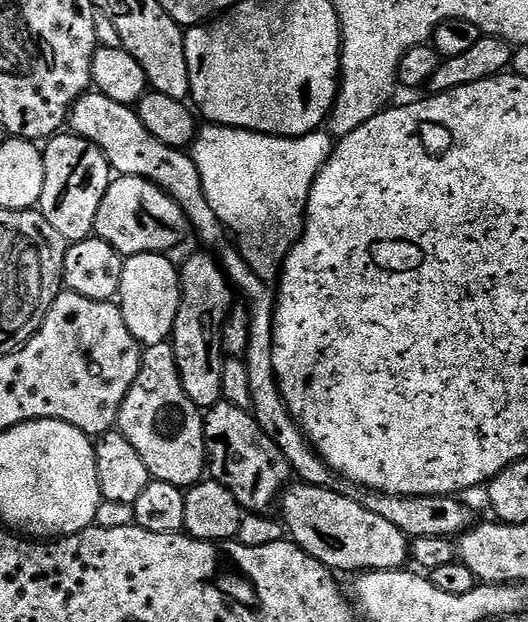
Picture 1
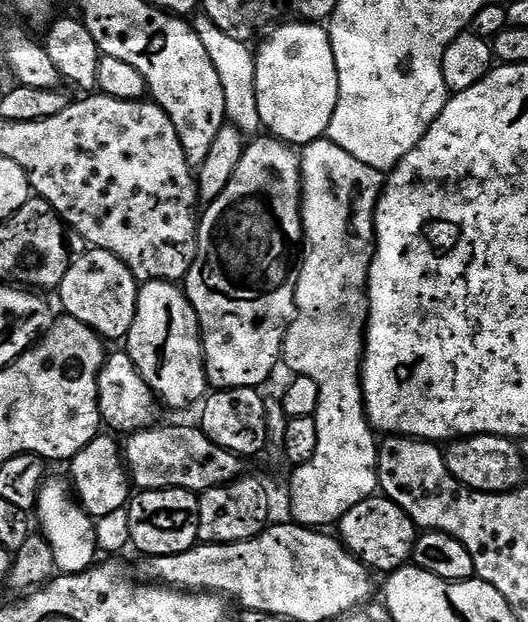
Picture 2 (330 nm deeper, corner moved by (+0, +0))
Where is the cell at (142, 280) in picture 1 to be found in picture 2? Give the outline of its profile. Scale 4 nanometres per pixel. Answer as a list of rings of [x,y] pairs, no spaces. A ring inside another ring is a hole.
[[[167,280],[141,283],[139,290],[134,322],[126,337],[128,357],[163,403],[165,400],[172,408],[199,405],[209,395],[210,385],[204,369],[204,341],[192,303]]]

